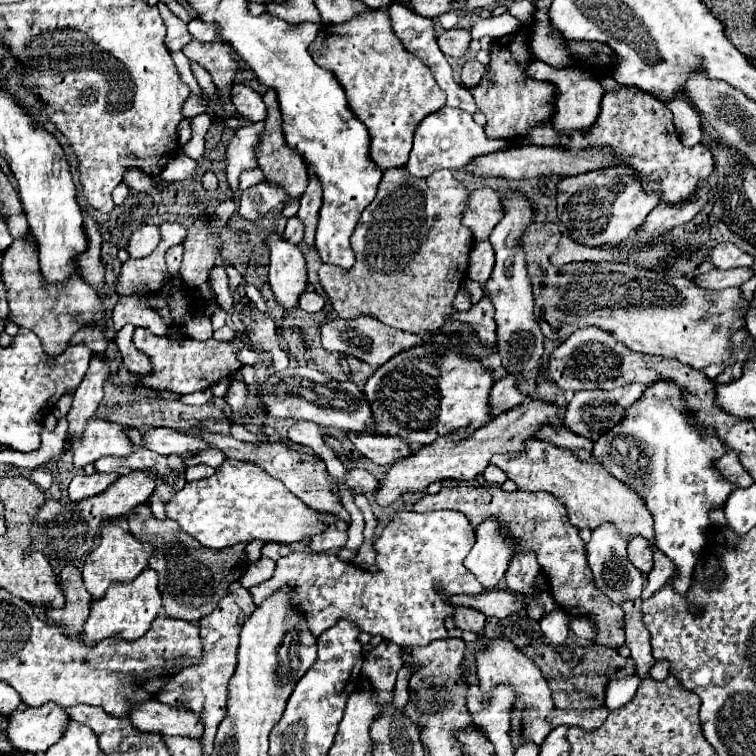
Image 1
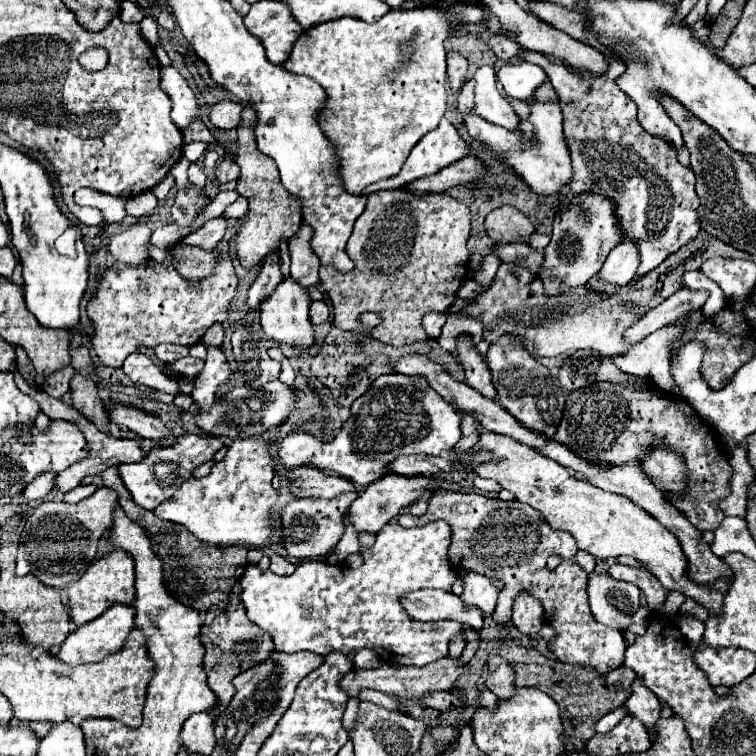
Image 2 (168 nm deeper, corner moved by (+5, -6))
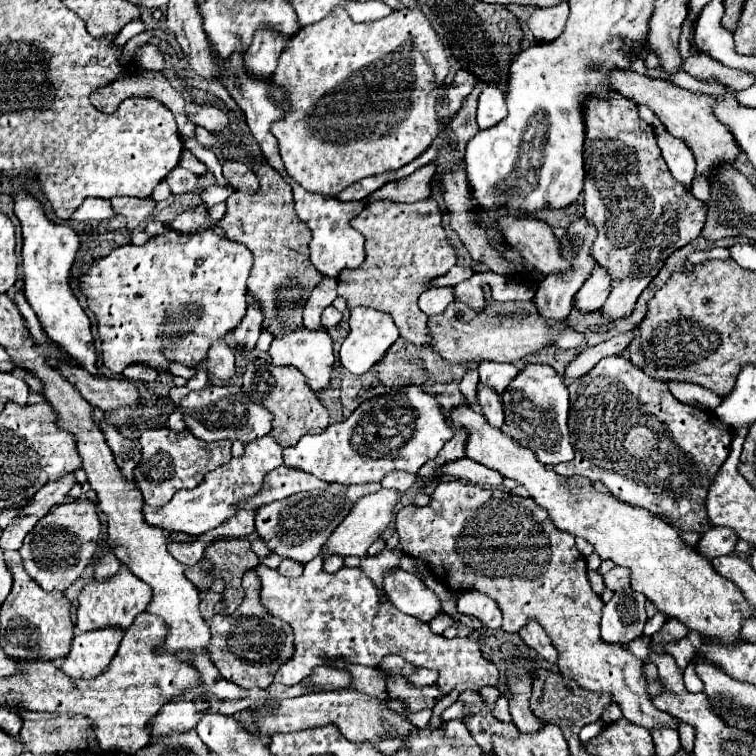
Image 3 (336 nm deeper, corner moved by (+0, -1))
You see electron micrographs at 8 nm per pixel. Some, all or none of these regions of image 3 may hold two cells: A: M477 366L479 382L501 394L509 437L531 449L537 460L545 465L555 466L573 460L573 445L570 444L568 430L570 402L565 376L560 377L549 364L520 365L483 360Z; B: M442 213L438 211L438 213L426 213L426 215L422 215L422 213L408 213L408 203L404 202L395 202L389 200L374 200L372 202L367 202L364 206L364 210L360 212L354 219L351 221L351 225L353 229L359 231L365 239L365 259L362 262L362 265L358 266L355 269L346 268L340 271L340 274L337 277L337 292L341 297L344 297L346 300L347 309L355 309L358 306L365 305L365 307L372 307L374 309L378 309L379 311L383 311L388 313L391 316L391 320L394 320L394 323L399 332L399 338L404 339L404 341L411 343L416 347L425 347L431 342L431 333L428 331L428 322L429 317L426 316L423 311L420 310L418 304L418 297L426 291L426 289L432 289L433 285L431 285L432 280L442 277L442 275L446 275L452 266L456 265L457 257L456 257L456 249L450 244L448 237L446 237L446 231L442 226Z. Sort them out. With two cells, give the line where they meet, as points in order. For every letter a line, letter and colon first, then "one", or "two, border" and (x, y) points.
A: two, border (522, 365), (511, 380), (501, 394)
B: one

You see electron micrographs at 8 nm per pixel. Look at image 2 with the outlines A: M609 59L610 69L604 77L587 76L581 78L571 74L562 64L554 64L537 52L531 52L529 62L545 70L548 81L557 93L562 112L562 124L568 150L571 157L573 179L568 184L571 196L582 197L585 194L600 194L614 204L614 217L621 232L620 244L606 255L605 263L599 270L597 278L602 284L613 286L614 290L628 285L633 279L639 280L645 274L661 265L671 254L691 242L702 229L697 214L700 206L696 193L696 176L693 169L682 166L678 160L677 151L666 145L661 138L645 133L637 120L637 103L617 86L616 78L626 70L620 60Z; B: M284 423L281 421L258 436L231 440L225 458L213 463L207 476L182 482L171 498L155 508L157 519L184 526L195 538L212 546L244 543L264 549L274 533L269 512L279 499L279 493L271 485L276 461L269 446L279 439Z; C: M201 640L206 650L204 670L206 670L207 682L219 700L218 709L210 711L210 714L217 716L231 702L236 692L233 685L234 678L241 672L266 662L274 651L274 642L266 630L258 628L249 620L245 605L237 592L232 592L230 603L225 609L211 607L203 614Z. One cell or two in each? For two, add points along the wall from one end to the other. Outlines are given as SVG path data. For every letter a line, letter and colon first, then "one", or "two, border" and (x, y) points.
A: two, border (622, 241), (629, 240), (637, 249), (638, 262), (636, 272), (633, 275), (634, 278)
B: one
C: one

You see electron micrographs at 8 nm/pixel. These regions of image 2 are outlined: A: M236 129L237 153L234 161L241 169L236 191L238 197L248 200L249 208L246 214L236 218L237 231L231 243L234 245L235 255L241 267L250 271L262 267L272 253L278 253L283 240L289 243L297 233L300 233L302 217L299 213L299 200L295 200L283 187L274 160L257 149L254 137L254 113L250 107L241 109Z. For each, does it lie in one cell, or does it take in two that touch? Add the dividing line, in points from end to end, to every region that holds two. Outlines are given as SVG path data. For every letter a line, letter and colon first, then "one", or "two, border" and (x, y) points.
A: one

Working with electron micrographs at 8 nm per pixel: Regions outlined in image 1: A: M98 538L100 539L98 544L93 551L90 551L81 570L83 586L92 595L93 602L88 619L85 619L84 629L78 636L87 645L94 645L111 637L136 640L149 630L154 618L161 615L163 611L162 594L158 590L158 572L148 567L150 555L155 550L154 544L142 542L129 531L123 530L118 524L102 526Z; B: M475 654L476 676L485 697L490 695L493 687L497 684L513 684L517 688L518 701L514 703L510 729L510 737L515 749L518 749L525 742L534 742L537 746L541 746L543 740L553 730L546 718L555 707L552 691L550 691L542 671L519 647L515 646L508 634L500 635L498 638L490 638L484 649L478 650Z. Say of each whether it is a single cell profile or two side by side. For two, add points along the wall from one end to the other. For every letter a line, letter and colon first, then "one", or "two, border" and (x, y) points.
A: two, border (147, 567), (144, 567), (130, 580), (114, 581), (100, 597), (93, 600)
B: one

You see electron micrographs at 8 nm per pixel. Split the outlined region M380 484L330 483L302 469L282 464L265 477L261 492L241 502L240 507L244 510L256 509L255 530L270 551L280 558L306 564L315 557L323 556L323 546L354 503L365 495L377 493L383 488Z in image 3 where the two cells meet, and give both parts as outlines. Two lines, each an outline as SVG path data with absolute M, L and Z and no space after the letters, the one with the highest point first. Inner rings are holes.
M282 464L265 477L265 485L262 486L261 492L241 502L240 507L244 510L257 510L273 501L286 499L298 493L325 490L328 486L330 482L323 481L312 473L298 468L289 468L286 464Z
M380 482L361 484L330 483L328 489L298 493L286 499L273 501L256 510L255 530L268 546L268 549L280 558L293 559L306 564L318 556L323 556L323 546L348 515L354 503L365 495L377 493L383 486Z

